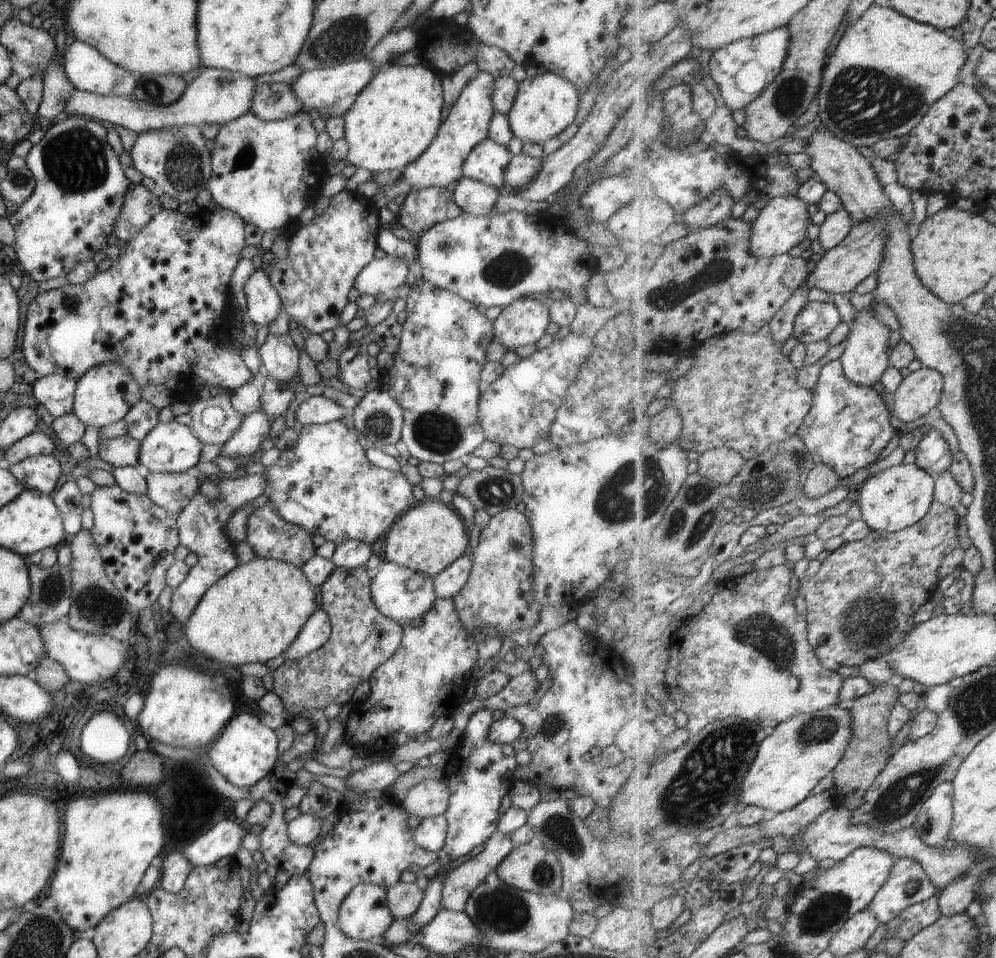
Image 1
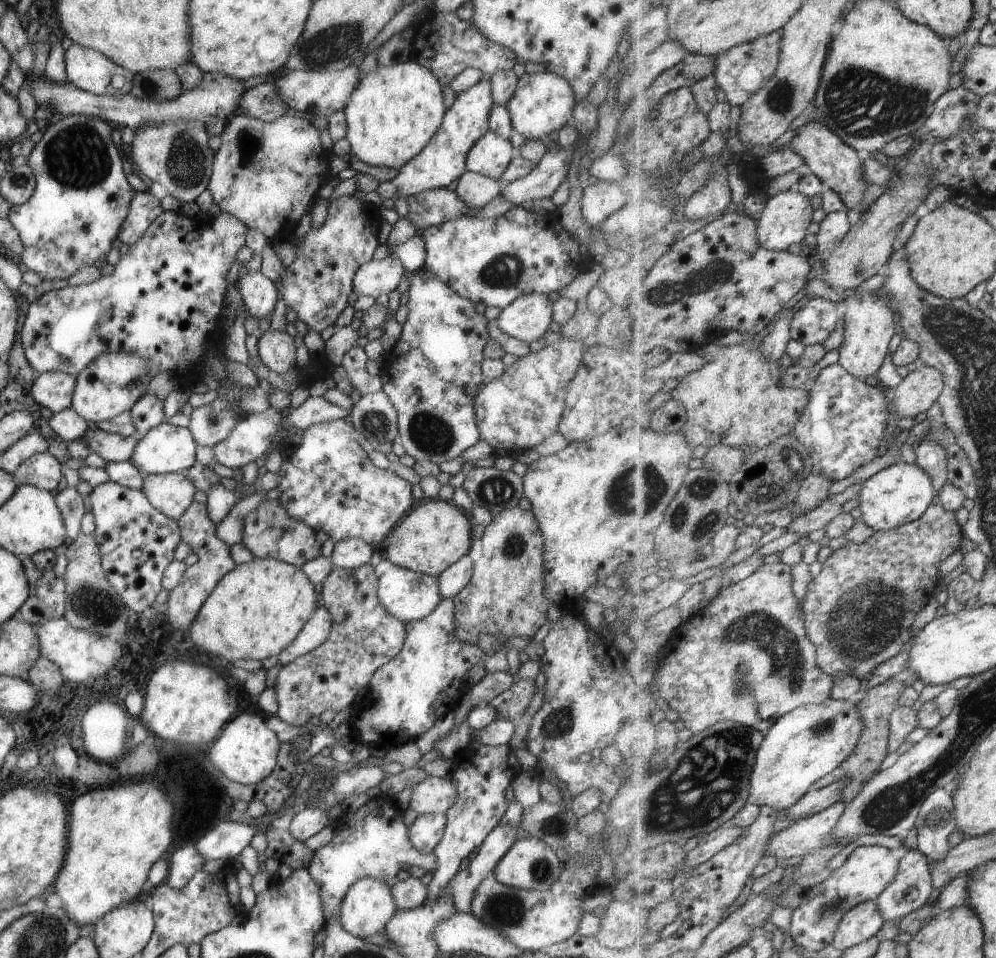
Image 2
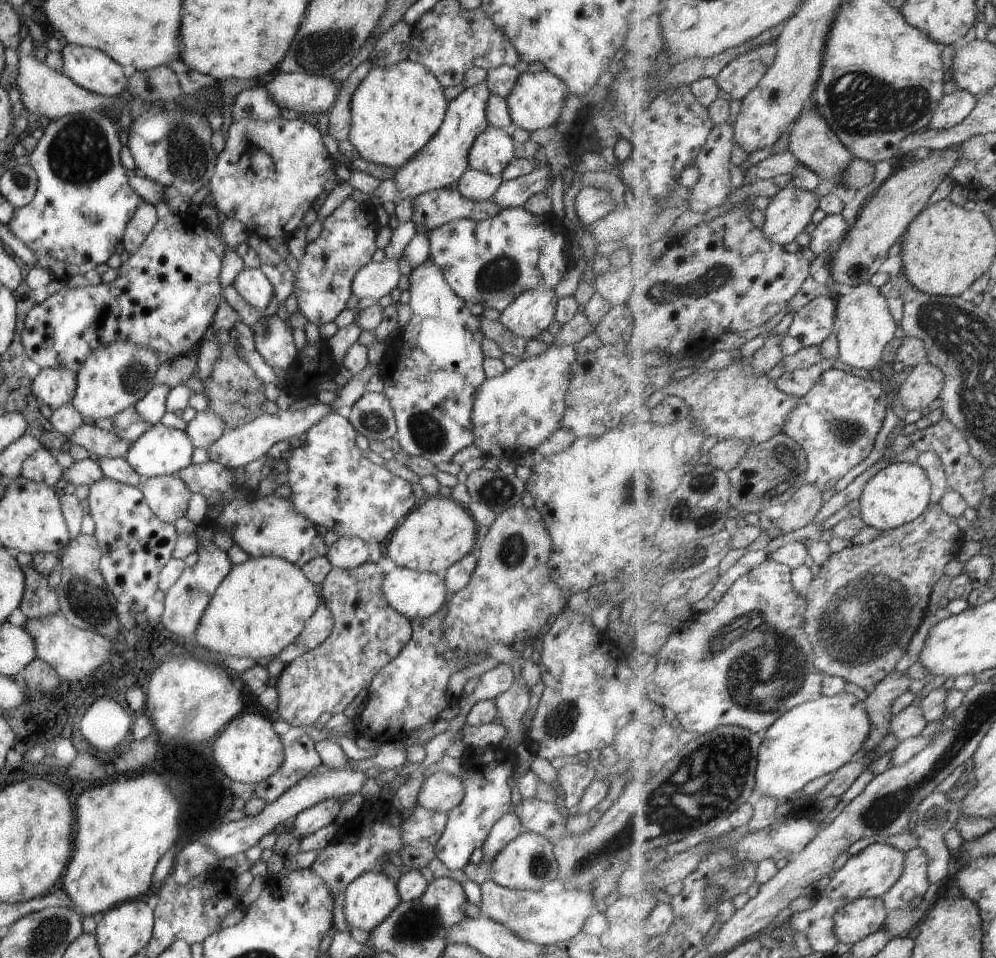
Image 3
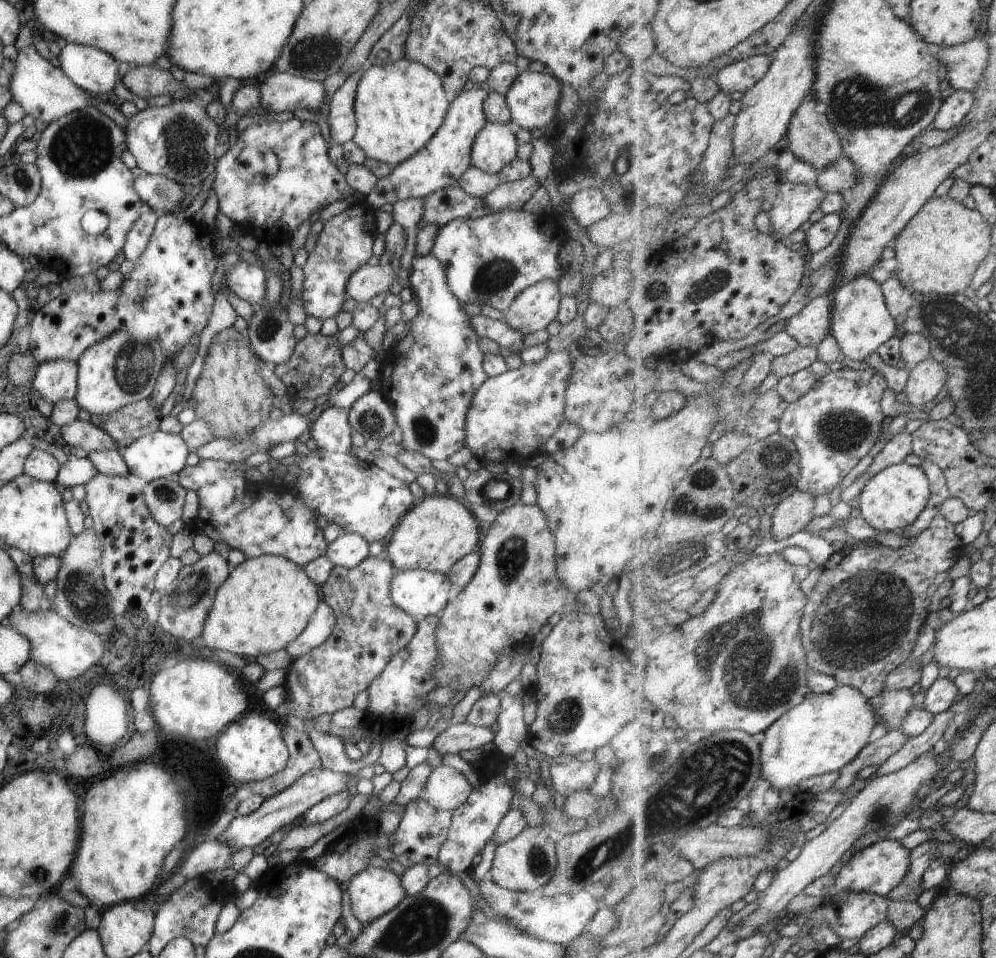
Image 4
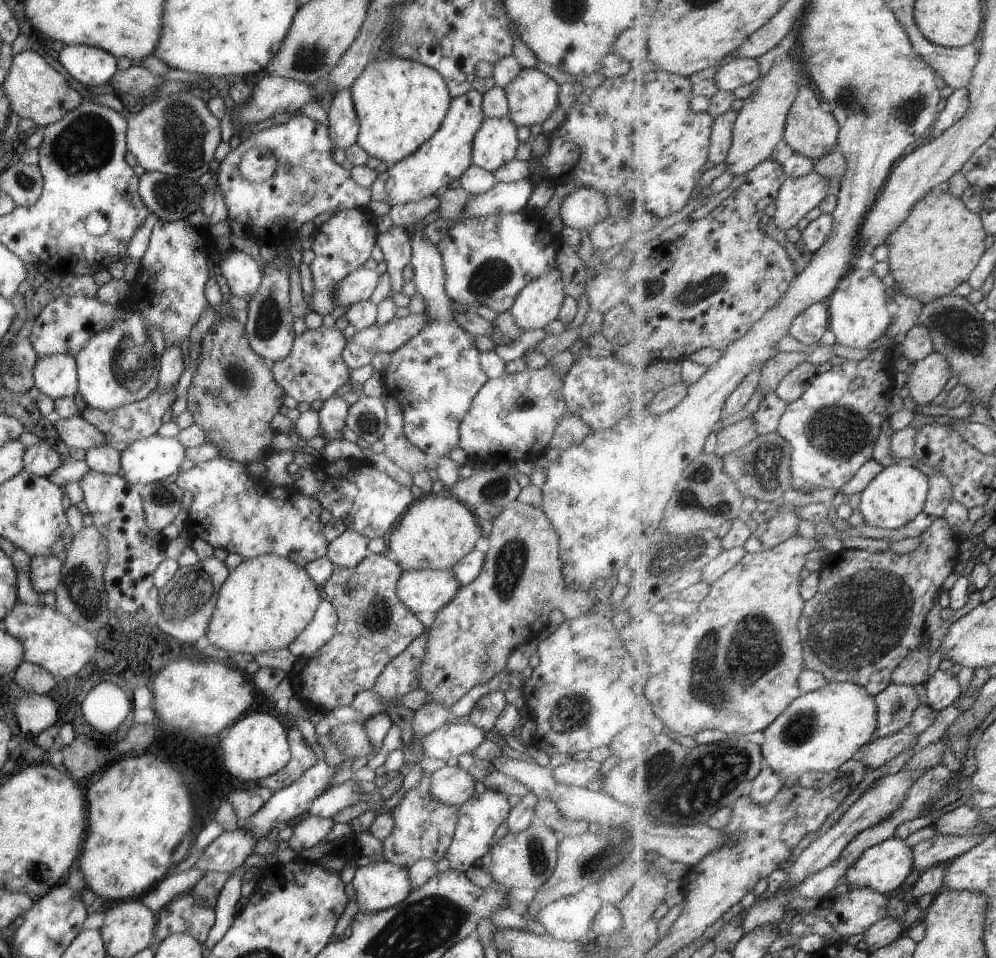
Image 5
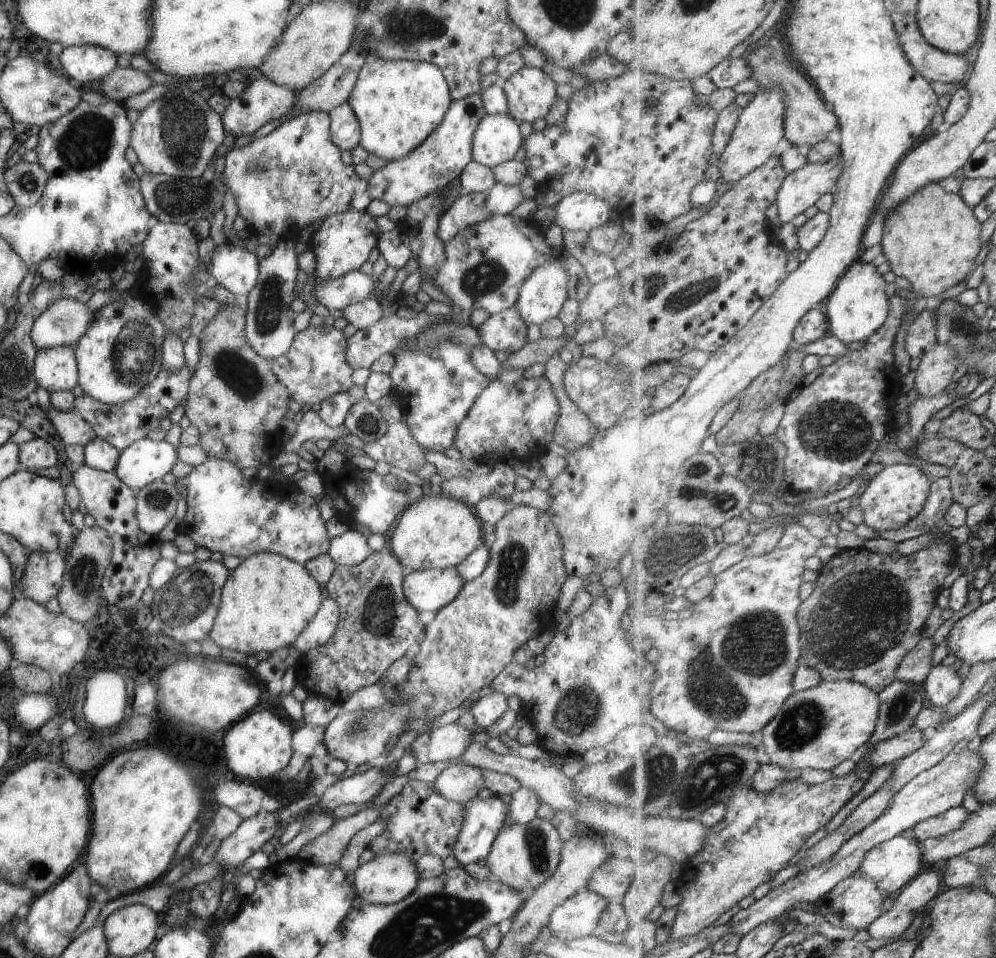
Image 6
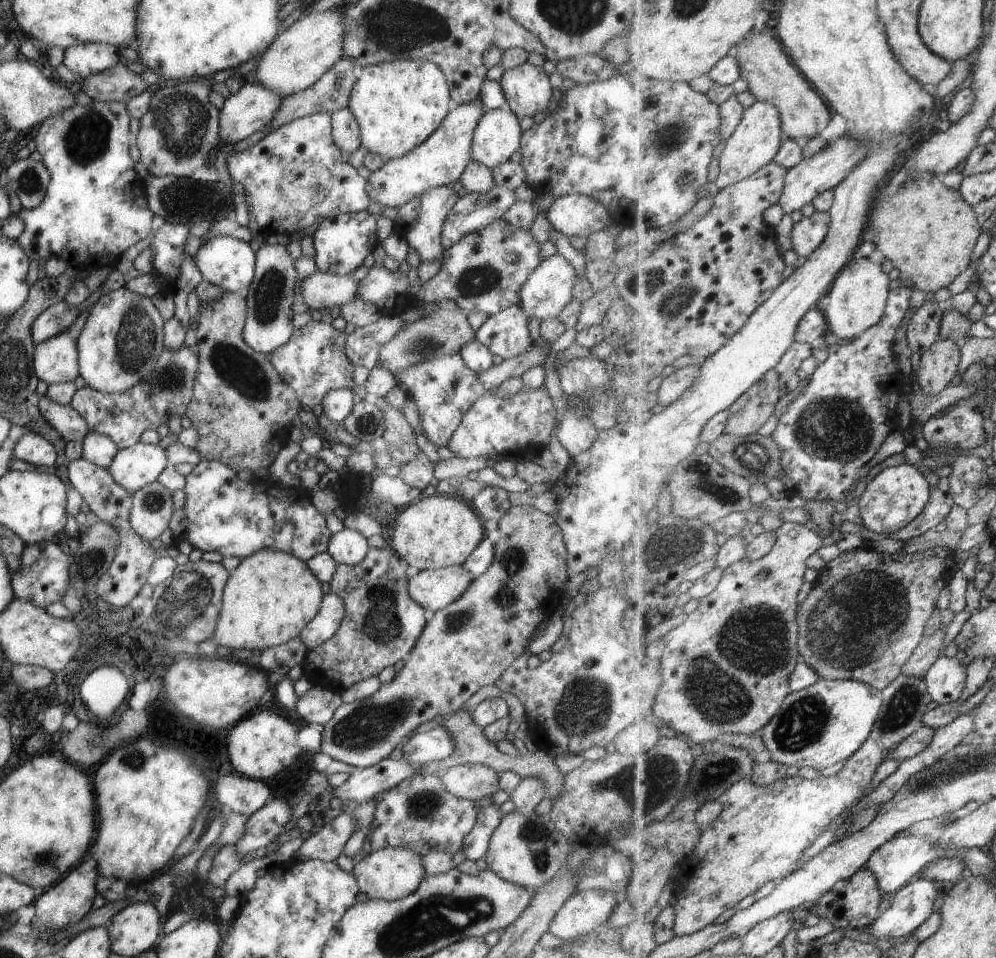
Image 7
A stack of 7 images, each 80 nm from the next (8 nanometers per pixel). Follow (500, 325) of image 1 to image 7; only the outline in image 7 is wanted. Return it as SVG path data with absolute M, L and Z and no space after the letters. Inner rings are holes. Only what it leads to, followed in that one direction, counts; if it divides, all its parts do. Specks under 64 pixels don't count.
M555 253L538 262L538 265L529 274L527 280L519 289L519 306L525 311L528 318L542 321L546 318L556 317L561 309L573 298L572 288L576 281L575 272L569 262Z

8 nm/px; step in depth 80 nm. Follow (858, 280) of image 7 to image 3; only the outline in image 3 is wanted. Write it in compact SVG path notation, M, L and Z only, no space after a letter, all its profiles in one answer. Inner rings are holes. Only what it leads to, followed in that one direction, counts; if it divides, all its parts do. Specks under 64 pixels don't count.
M867 283L853 287L849 294L840 296L836 304L840 345L838 360L851 368L875 370L882 363L883 350L895 338L895 330L899 325L892 316L887 300L879 288Z

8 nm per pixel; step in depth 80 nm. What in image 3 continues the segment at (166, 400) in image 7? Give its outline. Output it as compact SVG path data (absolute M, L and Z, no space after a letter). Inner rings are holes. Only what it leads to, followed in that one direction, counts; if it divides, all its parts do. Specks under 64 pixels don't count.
M134 405L125 407L113 416L95 419L93 424L130 443L152 427L136 413Z

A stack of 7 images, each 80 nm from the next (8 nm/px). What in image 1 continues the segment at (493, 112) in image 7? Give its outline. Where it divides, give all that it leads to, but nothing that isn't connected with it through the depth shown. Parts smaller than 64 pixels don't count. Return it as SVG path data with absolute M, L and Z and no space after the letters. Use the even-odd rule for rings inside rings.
M489 137L482 138L465 157L462 176L497 189L504 182L504 170L510 158L507 146L493 142Z

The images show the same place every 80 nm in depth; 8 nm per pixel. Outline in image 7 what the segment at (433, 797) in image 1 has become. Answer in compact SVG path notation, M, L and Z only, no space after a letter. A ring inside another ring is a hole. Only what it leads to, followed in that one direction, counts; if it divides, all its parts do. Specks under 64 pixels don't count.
M463 763L453 765L441 774L445 790L456 796L474 801L483 796L497 792L497 777L499 773L482 764Z

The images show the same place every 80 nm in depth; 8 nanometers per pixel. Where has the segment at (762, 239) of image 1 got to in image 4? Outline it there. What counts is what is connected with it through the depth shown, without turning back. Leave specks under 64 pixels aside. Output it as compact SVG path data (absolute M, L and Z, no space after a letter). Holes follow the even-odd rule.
M783 182L772 198L773 206L768 212L773 231L788 237L809 221L825 198L825 192L817 185Z

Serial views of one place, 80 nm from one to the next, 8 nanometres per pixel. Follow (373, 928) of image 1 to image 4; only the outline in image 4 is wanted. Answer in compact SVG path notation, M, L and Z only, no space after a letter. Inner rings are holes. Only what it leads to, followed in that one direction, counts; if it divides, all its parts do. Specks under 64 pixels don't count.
M367 867L349 879L350 910L361 926L389 912L405 897L399 878L389 869Z

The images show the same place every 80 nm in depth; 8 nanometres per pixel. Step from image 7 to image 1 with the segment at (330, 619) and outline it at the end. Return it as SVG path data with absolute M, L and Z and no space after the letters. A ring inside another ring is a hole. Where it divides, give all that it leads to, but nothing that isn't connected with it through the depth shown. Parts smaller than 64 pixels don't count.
M315 609L305 621L299 634L293 642L282 652L285 659L298 659L320 647L329 638L330 622L323 609Z

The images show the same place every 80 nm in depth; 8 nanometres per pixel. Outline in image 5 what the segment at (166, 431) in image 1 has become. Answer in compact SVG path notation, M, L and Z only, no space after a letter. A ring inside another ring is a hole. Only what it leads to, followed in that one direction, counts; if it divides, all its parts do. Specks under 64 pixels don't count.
M153 434L131 442L120 453L120 474L133 486L161 481L178 473L184 456L181 442Z

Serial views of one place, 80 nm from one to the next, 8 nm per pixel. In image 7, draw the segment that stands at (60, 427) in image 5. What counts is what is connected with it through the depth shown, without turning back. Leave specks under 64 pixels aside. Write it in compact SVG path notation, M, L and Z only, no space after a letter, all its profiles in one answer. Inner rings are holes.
M37 395L38 404L36 406L39 412L59 432L63 440L81 442L82 438L90 431L85 419L81 418L81 415L77 414L71 405L60 405L49 400L45 395Z

